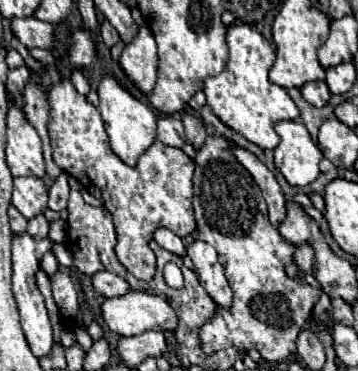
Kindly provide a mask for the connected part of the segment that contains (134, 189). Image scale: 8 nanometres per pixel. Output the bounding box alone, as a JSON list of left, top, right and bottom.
[49,81,195,281]

